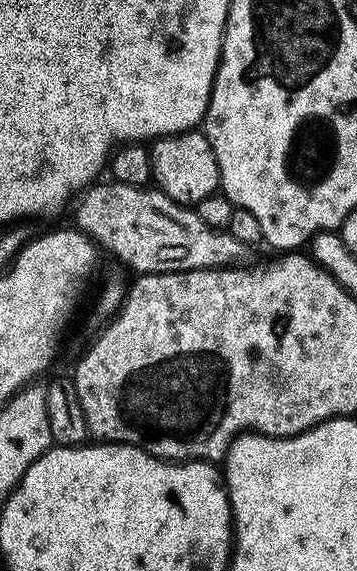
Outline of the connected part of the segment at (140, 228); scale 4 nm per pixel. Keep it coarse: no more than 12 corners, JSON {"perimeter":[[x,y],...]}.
{"perimeter":[[90,184],[76,231],[134,273],[240,265],[247,245],[156,187]]}

